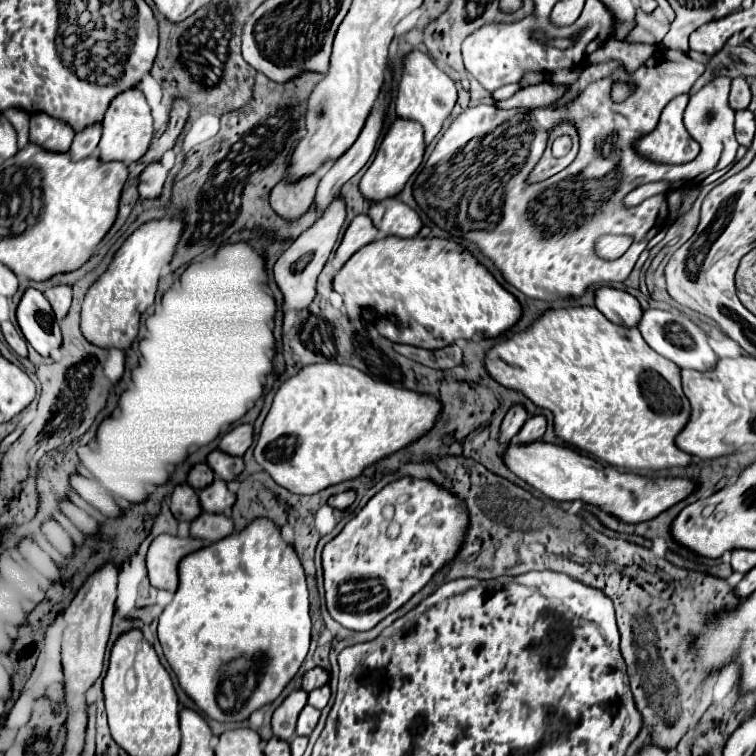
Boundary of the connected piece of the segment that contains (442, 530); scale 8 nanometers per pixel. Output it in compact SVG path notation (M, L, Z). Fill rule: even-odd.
M405 477L387 485L323 549L329 615L353 631L373 629L421 591L435 571L457 555L467 525L465 517L467 513L461 501L433 481ZM385 507L393 507L391 519L381 513ZM391 521L401 525L397 539L387 537ZM365 579L381 579L385 589L363 589Z

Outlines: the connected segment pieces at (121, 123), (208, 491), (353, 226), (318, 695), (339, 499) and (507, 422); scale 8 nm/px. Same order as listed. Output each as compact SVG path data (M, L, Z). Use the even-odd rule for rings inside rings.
M129 89L121 95L117 95L107 113L105 113L105 121L103 121L103 137L99 141L99 149L97 155L103 163L111 163L111 161L121 161L121 163L135 163L139 161L147 149L149 143L153 139L153 117L151 117L151 109L143 97L143 93L139 89Z
M215 479L215 483L211 483L199 493L199 501L201 501L203 511L223 513L235 503L235 495L227 489L227 483L223 479Z
M365 213L357 215L357 217L349 223L349 227L345 229L345 235L343 235L343 239L341 239L341 245L339 245L339 249L335 251L335 257L333 257L333 267L335 267L335 269L341 269L343 263L345 263L357 249L361 249L365 243L371 243L373 239L377 239L377 229L373 227L371 219L369 219Z
M325 685L325 687L319 687L319 689L315 689L313 693L309 693L309 705L317 707L317 709L323 709L323 707L327 705L329 697L331 697L329 685Z
M347 491L347 493L339 493L339 495L333 495L331 499L329 499L329 505L333 507L333 509L347 509L351 503L355 501L355 491Z
M521 405L511 407L511 411L505 415L505 419L503 419L503 423L501 423L499 443L501 443L503 447L507 447L507 445L513 441L513 437L517 435L517 431L523 427L525 419L527 419L527 413L525 413L525 409L523 409Z

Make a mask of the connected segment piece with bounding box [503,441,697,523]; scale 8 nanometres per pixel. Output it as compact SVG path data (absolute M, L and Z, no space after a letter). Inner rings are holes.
M529 443L529 445L509 445L503 455L507 467L525 479L531 487L555 501L583 501L599 507L601 511L617 517L623 523L651 521L663 511L687 499L697 483L687 477L643 477L635 473L621 473L609 465L579 455L567 447L551 443Z

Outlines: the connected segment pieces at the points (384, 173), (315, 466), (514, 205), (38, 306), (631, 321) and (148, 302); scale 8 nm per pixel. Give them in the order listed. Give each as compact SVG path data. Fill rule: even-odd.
M397 117L389 129L385 131L381 145L377 149L377 155L371 163L371 167L367 169L365 177L361 179L361 193L365 195L365 199L373 199L373 201L383 201L387 197L395 197L401 193L403 185L407 183L407 179L417 171L417 167L423 161L423 153L425 153L425 143L423 143L423 127L413 121L413 119L401 119Z
M307 365L279 387L273 407L253 445L253 453L257 463L281 487L297 495L313 495L331 485L357 479L367 467L373 467L377 461L419 441L435 427L437 415L441 415L441 401L433 399L433 395L421 395L419 391L375 381L349 365Z
M661 49L647 61L647 65L639 67L637 71L629 73L625 71L623 65L619 65L619 69L613 75L601 81L595 81L593 85L583 89L573 101L559 107L549 105L549 107L537 107L537 109L511 109L511 111L499 111L493 105L467 107L461 115L457 115L451 121L449 129L443 133L443 137L435 145L431 157L427 159L425 167L421 169L421 173L413 183L413 197L437 227L445 229L453 237L461 235L473 241L481 249L481 253L489 257L493 265L501 271L503 279L515 289L519 289L521 293L525 293L527 297L543 299L543 301L581 297L591 285L625 281L637 257L641 255L641 251L655 237L655 233L659 233L665 227L669 209L667 209L667 199L661 195L649 197L641 205L631 209L625 209L621 205L623 197L635 187L653 183L653 181L669 181L669 183L681 185L695 179L697 183L717 169L721 155L723 155L723 169L735 161L739 143L733 133L735 111L727 103L729 87L731 87L729 77L713 79L709 85L705 85L699 93L693 95L693 101L685 109L684 126L689 135L701 145L701 153L693 161L683 165L663 165L663 163L649 161L635 151L635 141L657 127L663 107L673 97L689 93L689 89L703 75L703 71L705 71L705 65L693 61L687 53ZM617 81L635 87L631 95L621 103L615 103L611 99L611 87ZM707 113L713 113L713 117L709 119ZM563 121L577 127L579 141L581 141L577 159L559 175L543 183L529 185L527 175L541 159L549 133ZM601 235L629 235L633 237L633 245L627 249L627 253L621 259L605 261L605 259L599 259L593 249L595 239Z
M29 287L17 307L19 327L29 341L29 345L43 357L57 347L61 347L61 331L59 323L51 311L45 295L33 287Z
M599 287L595 291L595 307L613 323L633 327L641 319L639 301L627 291L613 287Z
M161 219L149 221L141 229L137 229L125 245L115 255L109 269L101 275L97 283L91 285L83 309L81 309L81 333L89 343L95 343L101 349L123 349L127 351L137 337L141 313L153 305L157 281L161 271L169 265L175 245L181 239L183 221L177 219Z

